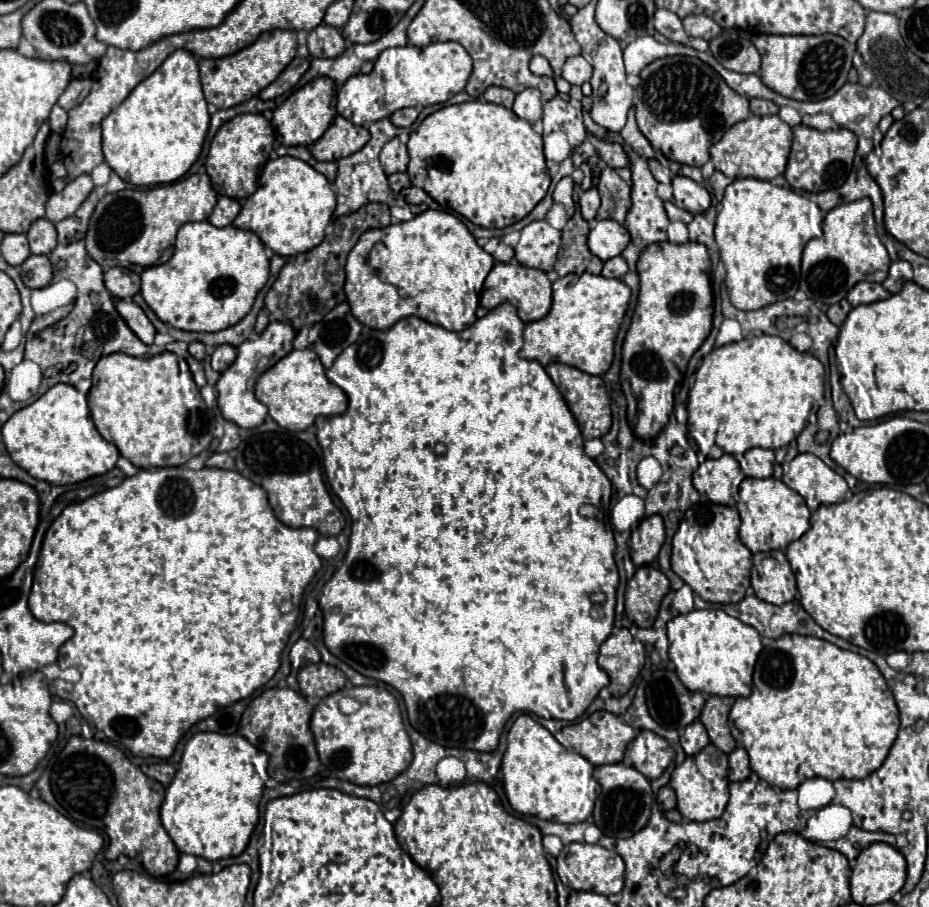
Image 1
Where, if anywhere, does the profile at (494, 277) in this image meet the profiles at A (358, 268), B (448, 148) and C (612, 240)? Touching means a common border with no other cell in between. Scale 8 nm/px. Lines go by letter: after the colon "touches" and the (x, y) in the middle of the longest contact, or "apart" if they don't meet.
A: touches (488, 273)
B: apart
C: apart

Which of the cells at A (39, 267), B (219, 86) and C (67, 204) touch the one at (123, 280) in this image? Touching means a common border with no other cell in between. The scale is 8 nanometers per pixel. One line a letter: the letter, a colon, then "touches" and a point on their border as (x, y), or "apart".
A: apart
B: apart
C: apart

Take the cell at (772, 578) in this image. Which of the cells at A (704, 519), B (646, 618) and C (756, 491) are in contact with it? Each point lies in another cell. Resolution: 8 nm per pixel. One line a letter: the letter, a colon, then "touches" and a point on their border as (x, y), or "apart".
A: touches (750, 571)
B: apart
C: touches (769, 550)

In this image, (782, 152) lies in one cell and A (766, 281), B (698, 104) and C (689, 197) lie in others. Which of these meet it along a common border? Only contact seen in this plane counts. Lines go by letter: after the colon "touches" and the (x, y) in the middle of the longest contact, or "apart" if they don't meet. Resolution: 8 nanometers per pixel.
A: touches (752, 177)
B: touches (724, 133)
C: apart

